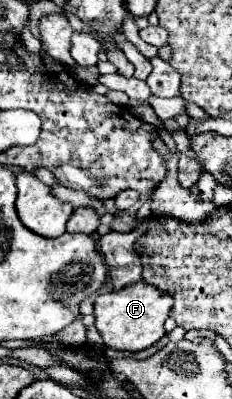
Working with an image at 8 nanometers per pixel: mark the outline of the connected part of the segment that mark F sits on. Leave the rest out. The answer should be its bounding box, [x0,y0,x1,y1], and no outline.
[94,283,172,351]

